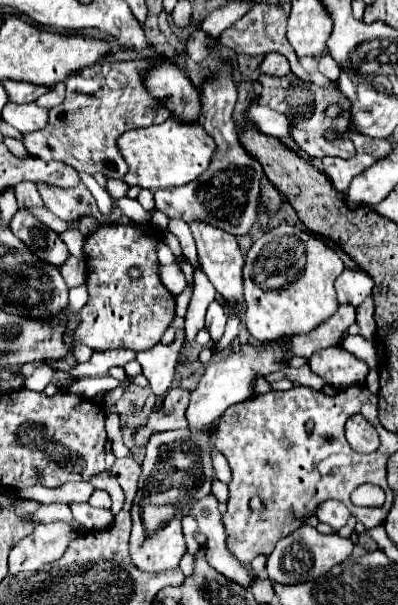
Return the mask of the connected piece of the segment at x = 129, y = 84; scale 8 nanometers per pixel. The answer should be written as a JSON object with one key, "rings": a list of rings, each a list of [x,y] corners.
{"rings":[[[142,59],[104,61],[84,69],[82,73],[70,75],[70,79],[64,81],[68,85],[66,99],[62,105],[50,109],[46,127],[24,135],[28,153],[42,161],[62,161],[76,171],[100,171],[122,179],[128,167],[118,151],[116,139],[128,129],[160,125],[172,117],[166,107],[150,99],[146,83],[142,83],[142,67],[154,67],[154,63],[142,63]]]}

